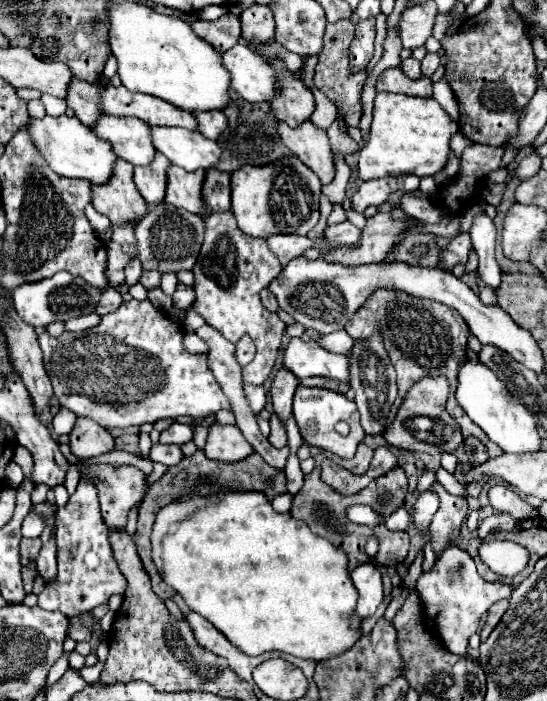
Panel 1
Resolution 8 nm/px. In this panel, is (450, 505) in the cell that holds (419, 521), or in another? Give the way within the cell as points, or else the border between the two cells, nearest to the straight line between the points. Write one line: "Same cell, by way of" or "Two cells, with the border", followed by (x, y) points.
Two cells, with the border (429, 529), (429, 525), (432, 523), (432, 518), (434, 517), (434, 514), (436, 514), (437, 509), (439, 508), (440, 501), (438, 493), (430, 489)

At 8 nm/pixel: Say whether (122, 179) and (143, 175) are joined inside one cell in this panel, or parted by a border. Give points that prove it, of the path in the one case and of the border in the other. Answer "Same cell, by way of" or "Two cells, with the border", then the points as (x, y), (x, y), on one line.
Two cells, with the border (135, 167), (133, 179), (136, 188), (150, 208)

